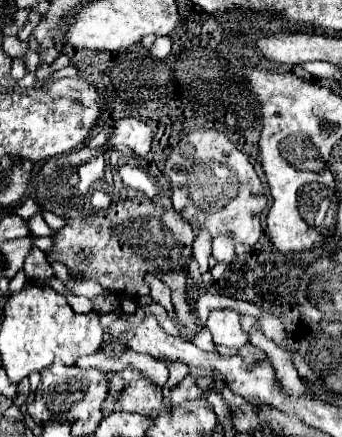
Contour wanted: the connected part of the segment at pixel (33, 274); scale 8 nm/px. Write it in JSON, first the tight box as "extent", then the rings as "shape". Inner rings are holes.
{"extent":[23,247,54,280],"shape":[[[37,247],[32,248],[29,255],[25,259],[23,270],[28,280],[40,280],[45,276],[49,276],[49,273],[54,273],[54,270],[45,259],[45,253]]]}

